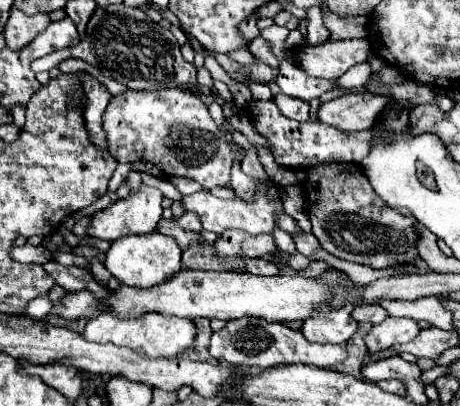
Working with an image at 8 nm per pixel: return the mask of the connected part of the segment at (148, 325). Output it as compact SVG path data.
M102 313L86 323L82 337L92 343L112 343L136 351L140 349L146 357L176 357L192 345L196 337L196 327L190 319L162 317L158 313L148 313L138 319L116 319L110 313Z

